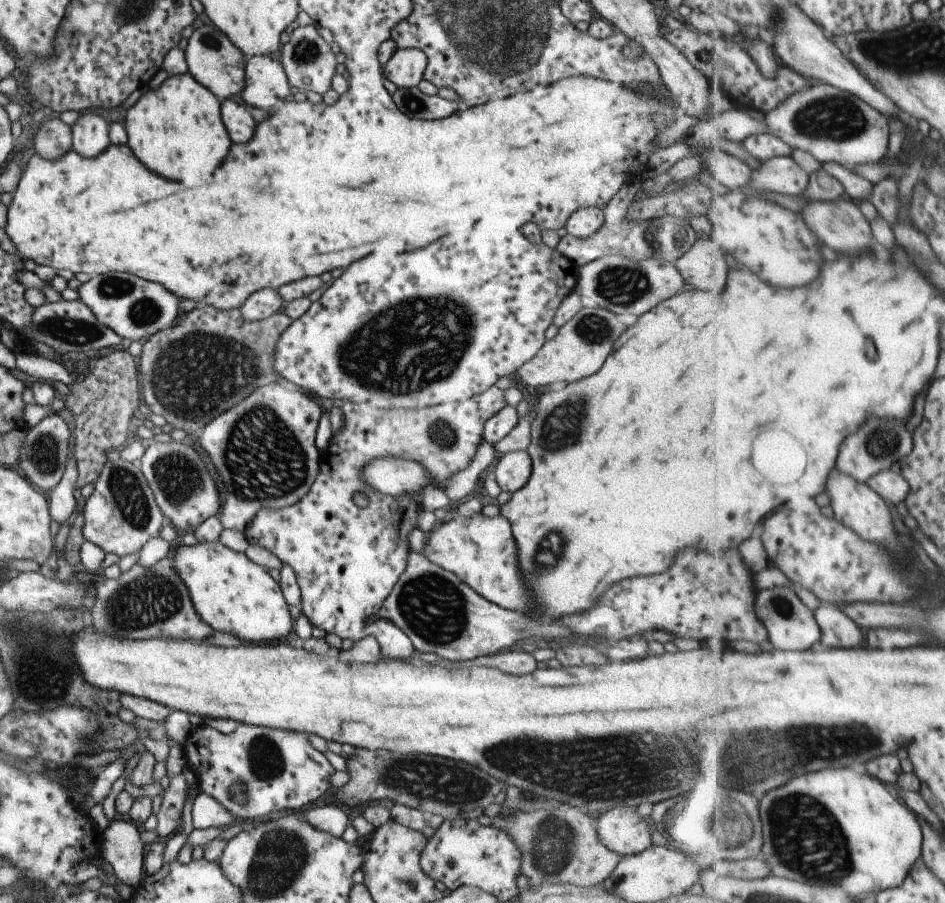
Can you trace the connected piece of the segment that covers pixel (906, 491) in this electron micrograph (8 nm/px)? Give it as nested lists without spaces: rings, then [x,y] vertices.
[[[898,468],[875,474],[867,484],[872,490],[875,490],[876,494],[885,499],[892,508],[899,502],[904,503],[910,494],[910,484],[907,483]]]

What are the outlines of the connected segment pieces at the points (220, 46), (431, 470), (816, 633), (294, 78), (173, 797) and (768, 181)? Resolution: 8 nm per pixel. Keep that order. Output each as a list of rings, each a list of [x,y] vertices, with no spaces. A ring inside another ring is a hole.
[[[203,25],[190,32],[184,50],[187,73],[217,98],[238,99],[244,88],[244,55],[216,27]]]
[[[494,385],[487,390],[483,390],[480,395],[475,396],[474,398],[465,399],[464,401],[455,401],[455,402],[446,402],[443,404],[438,404],[434,406],[429,406],[421,409],[391,409],[391,410],[375,410],[375,412],[361,412],[361,408],[357,404],[349,404],[345,402],[341,406],[343,423],[344,426],[340,432],[337,432],[332,436],[329,446],[323,450],[321,455],[321,462],[318,466],[318,474],[315,478],[315,481],[307,493],[295,504],[290,505],[289,507],[284,507],[281,509],[260,509],[254,518],[251,520],[250,525],[242,532],[245,540],[248,544],[257,544],[261,546],[264,550],[269,550],[271,554],[275,554],[276,558],[279,558],[279,561],[282,565],[289,566],[293,573],[295,574],[297,580],[297,586],[299,586],[299,591],[301,592],[301,606],[299,610],[307,622],[311,624],[312,628],[319,628],[323,630],[326,634],[331,632],[331,634],[337,634],[339,638],[351,640],[351,642],[359,642],[365,636],[374,636],[379,644],[379,654],[383,656],[383,659],[392,659],[392,660],[406,660],[409,659],[409,656],[413,653],[414,649],[409,642],[409,638],[401,631],[395,624],[391,623],[391,620],[383,618],[381,615],[383,602],[385,598],[391,594],[395,582],[399,580],[399,576],[403,574],[405,566],[407,566],[407,552],[409,552],[409,544],[407,544],[407,536],[409,532],[415,528],[414,523],[416,522],[416,513],[419,510],[416,509],[416,502],[412,500],[413,495],[404,495],[401,497],[389,497],[386,495],[381,495],[371,491],[365,484],[362,484],[362,481],[358,478],[358,473],[361,471],[361,468],[378,457],[400,457],[403,459],[410,459],[416,461],[418,464],[421,464],[427,473],[432,479],[431,484],[435,485],[439,481],[446,480],[451,476],[454,476],[456,473],[464,470],[470,463],[473,462],[477,448],[482,442],[483,435],[483,424],[491,417],[493,414],[496,414],[504,406],[504,397],[501,391],[499,391]],[[353,494],[361,494],[367,499],[367,504],[365,506],[355,506],[353,503]]]
[[[779,586],[779,588],[759,591],[758,616],[765,624],[769,641],[775,648],[807,650],[822,642],[822,628],[815,619],[815,611],[801,602],[801,598],[795,594],[792,587]]]
[[[313,24],[293,28],[295,28],[293,32],[288,31],[289,40],[280,46],[277,58],[291,87],[302,92],[313,91],[321,95],[331,89],[331,78],[335,74],[336,66],[335,55],[331,53],[328,44],[321,39]]]
[[[180,774],[169,777],[165,781],[161,794],[161,804],[157,812],[157,835],[159,839],[166,840],[171,837],[179,827],[184,803],[185,779]]]
[[[776,157],[771,161],[763,161],[760,169],[753,169],[749,182],[755,190],[761,192],[780,193],[782,195],[802,196],[809,186],[809,174],[791,157]]]

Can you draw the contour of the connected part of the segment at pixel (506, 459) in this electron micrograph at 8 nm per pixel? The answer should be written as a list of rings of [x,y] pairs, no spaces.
[[[523,450],[502,455],[493,474],[498,488],[502,492],[511,494],[528,482],[531,472],[531,460],[528,453]]]

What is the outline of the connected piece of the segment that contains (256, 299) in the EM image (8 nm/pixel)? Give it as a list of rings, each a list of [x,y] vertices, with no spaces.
[[[263,288],[253,292],[239,310],[245,321],[259,321],[277,313],[283,304],[277,290]]]

